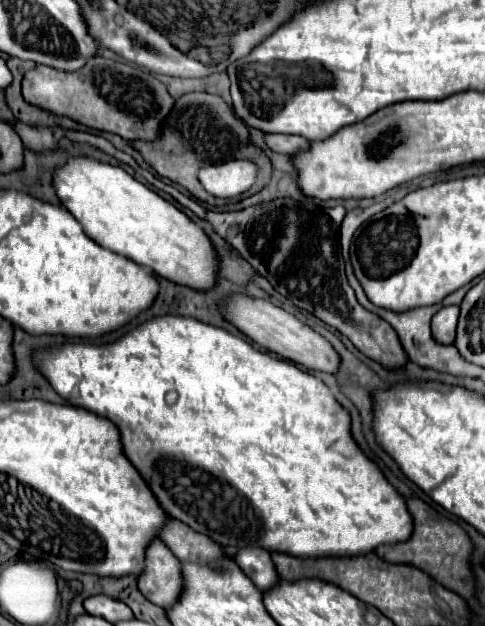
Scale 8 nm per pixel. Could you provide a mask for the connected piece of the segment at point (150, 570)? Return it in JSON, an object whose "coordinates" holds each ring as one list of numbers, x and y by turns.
{"coordinates":[[153,538,145,550,145,568,137,576,139,590,153,604,161,608,171,606,181,592,179,568,181,564,173,552,159,538]]}

